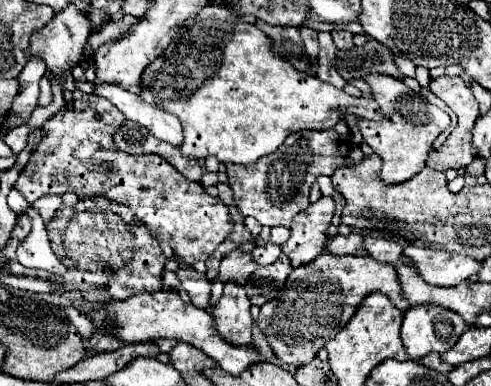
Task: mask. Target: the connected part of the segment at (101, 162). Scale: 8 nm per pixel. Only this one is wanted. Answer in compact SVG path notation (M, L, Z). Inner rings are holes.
M82 91L72 93L72 103L66 103L52 119L48 119L42 125L44 137L38 143L38 147L32 151L30 161L20 173L20 179L16 181L16 189L24 195L26 201L34 203L42 195L56 193L64 195L66 191L72 191L78 195L78 199L94 199L94 197L106 197L110 201L122 203L132 209L132 213L148 227L150 235L156 241L164 241L174 249L174 255L182 257L186 265L194 265L196 261L206 261L212 251L226 239L226 235L232 231L232 219L228 213L228 207L218 199L204 191L200 183L192 183L184 179L166 159L160 155L130 155L116 147L114 133L124 125L124 115L104 97L100 95L86 95Z

